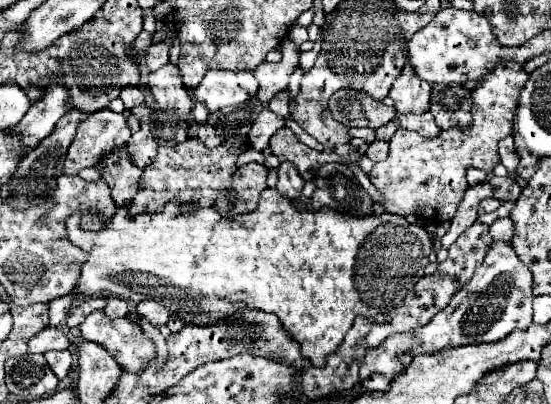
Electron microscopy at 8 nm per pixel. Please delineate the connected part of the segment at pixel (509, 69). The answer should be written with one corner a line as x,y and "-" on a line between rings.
499,66
487,74
473,94
473,126
469,130
443,130
437,138
421,138
417,132
399,128
389,142
387,160
373,166
371,184
387,198
383,208
399,216
419,216
433,222
451,220
463,200
467,170
479,168
493,172
499,164
497,144
513,132
513,118
519,102
519,92
527,82
523,66

